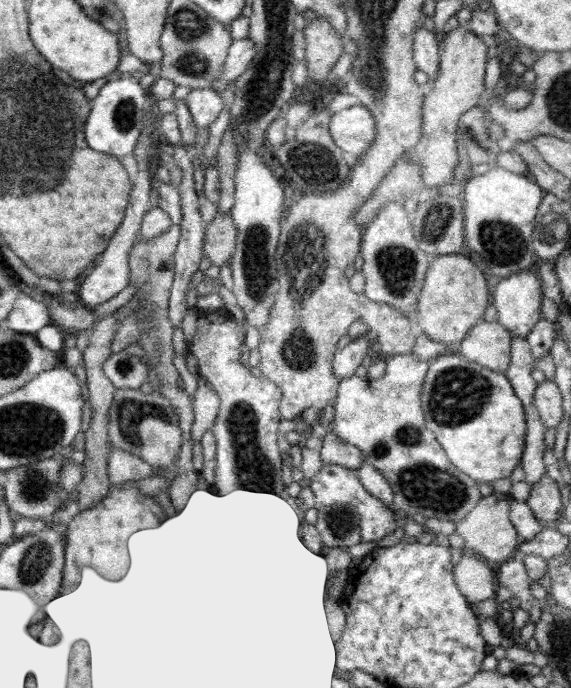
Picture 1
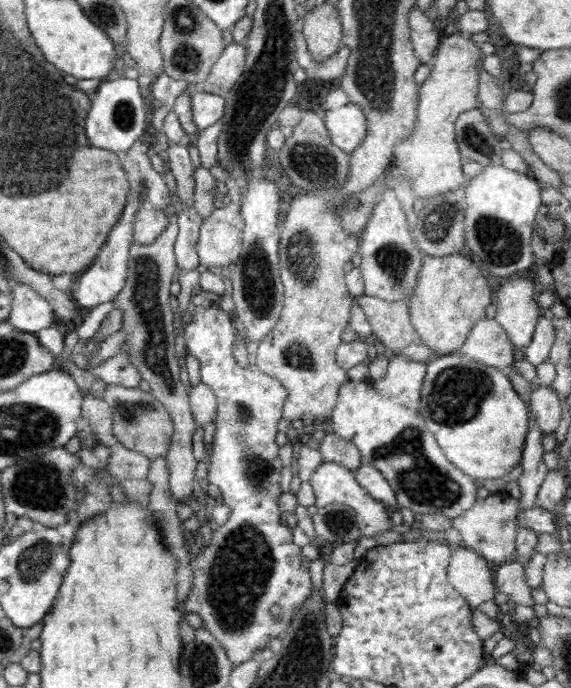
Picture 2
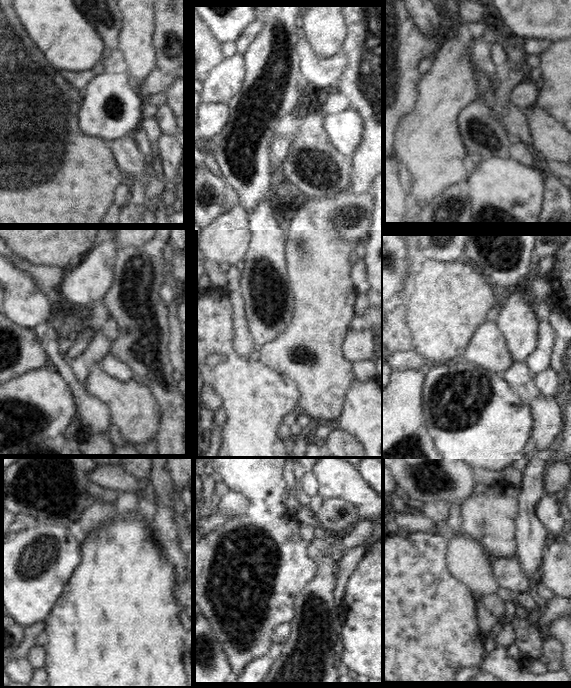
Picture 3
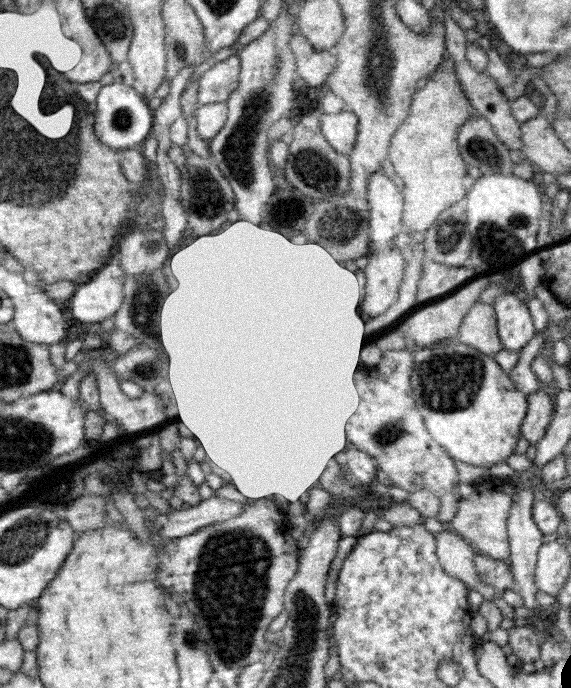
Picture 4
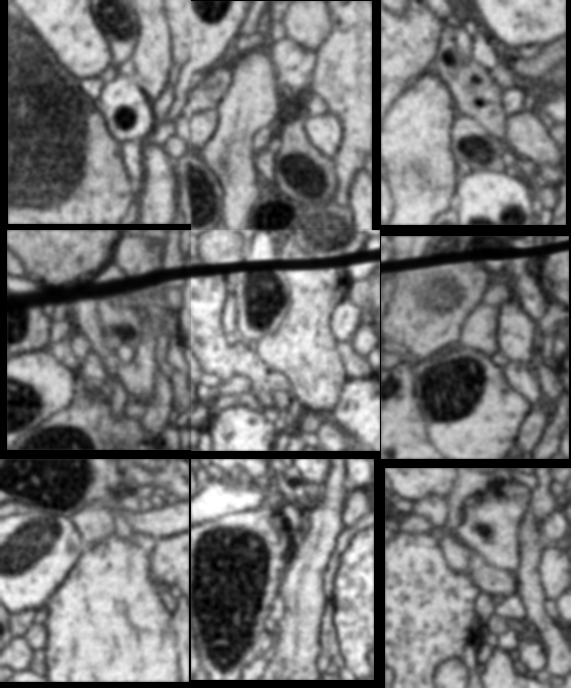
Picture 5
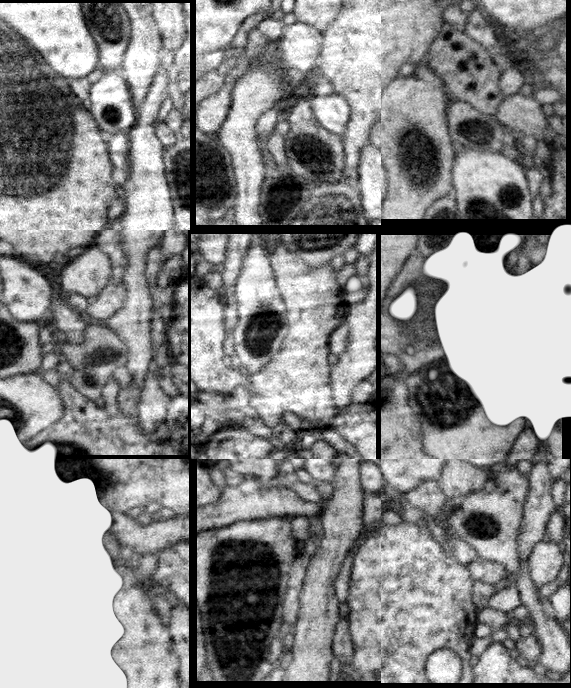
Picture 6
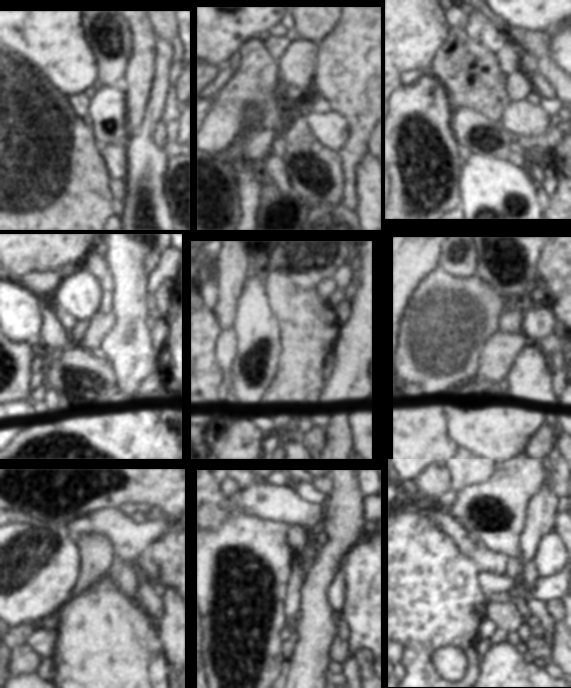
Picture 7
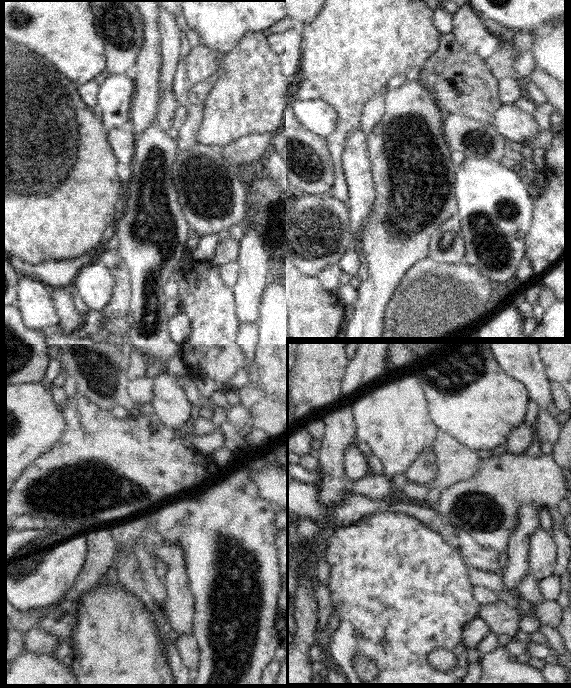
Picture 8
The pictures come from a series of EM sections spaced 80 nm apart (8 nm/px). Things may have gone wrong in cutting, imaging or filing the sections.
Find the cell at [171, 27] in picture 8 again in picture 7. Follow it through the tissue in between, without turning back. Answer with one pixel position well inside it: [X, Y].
[135, 244]

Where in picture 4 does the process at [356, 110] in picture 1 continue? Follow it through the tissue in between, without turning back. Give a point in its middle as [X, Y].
[340, 131]

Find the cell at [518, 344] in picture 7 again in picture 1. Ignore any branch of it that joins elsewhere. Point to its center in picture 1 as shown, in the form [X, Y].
[490, 344]

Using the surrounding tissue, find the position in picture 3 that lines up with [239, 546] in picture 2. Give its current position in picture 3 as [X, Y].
[244, 539]

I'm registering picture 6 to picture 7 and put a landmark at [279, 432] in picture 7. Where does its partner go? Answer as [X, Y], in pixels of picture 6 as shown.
[283, 447]

